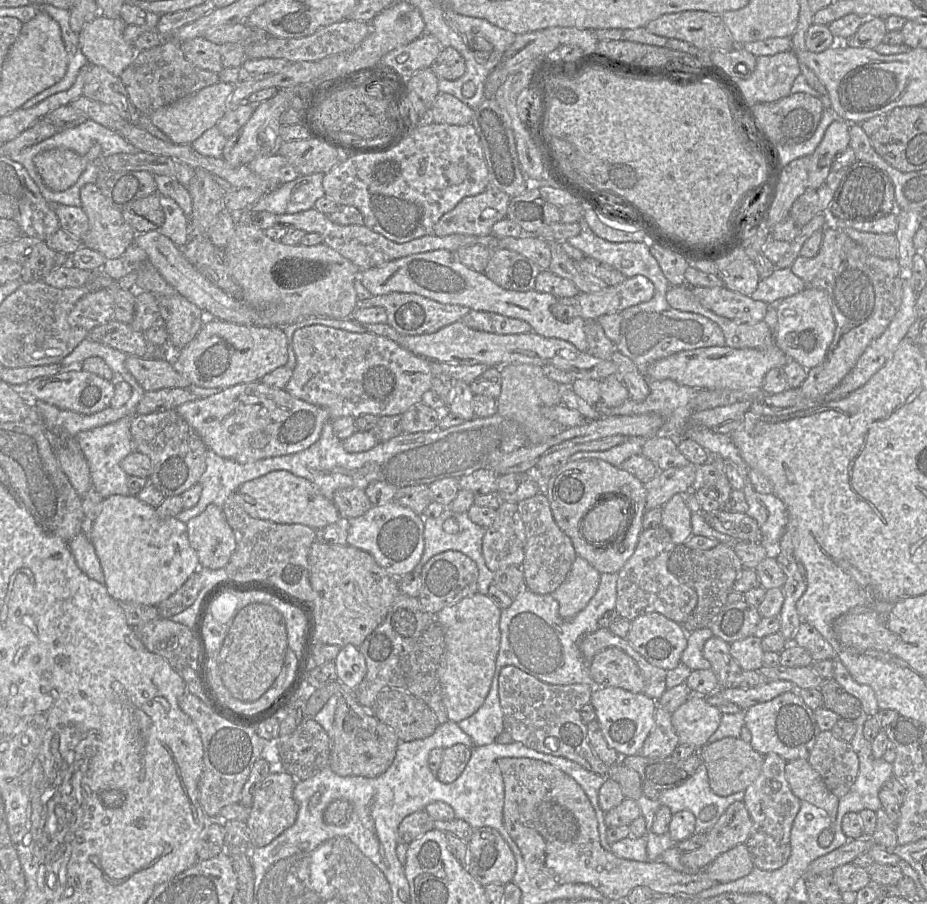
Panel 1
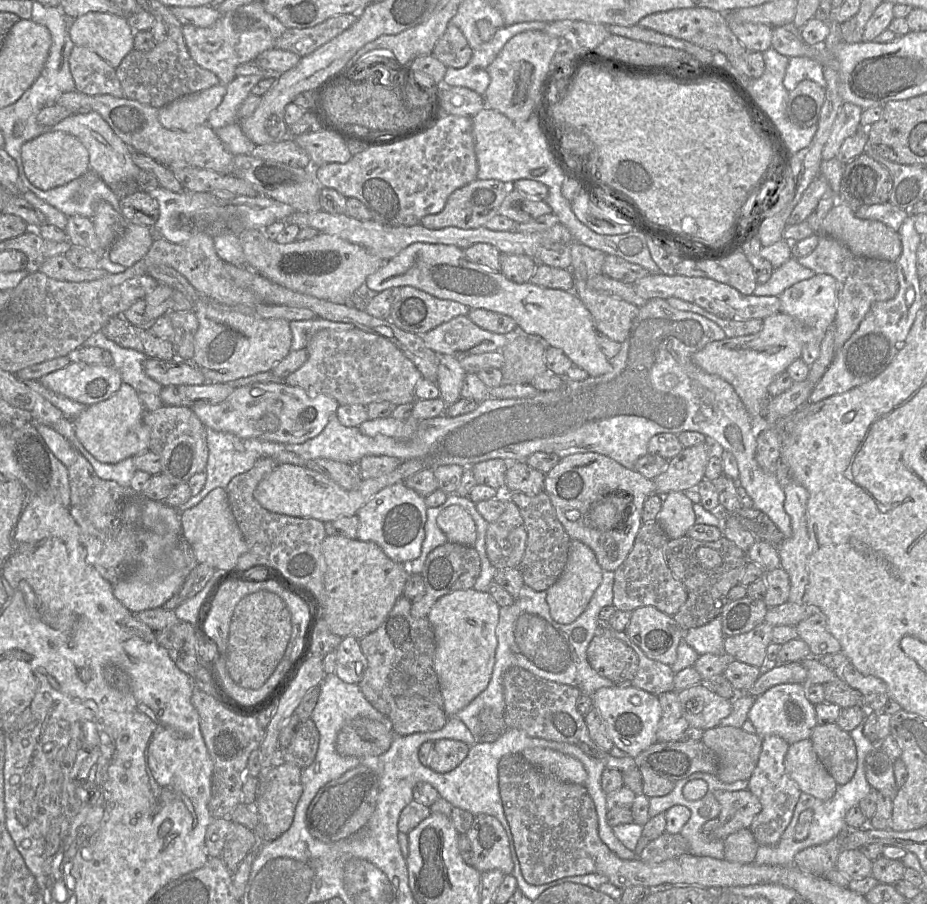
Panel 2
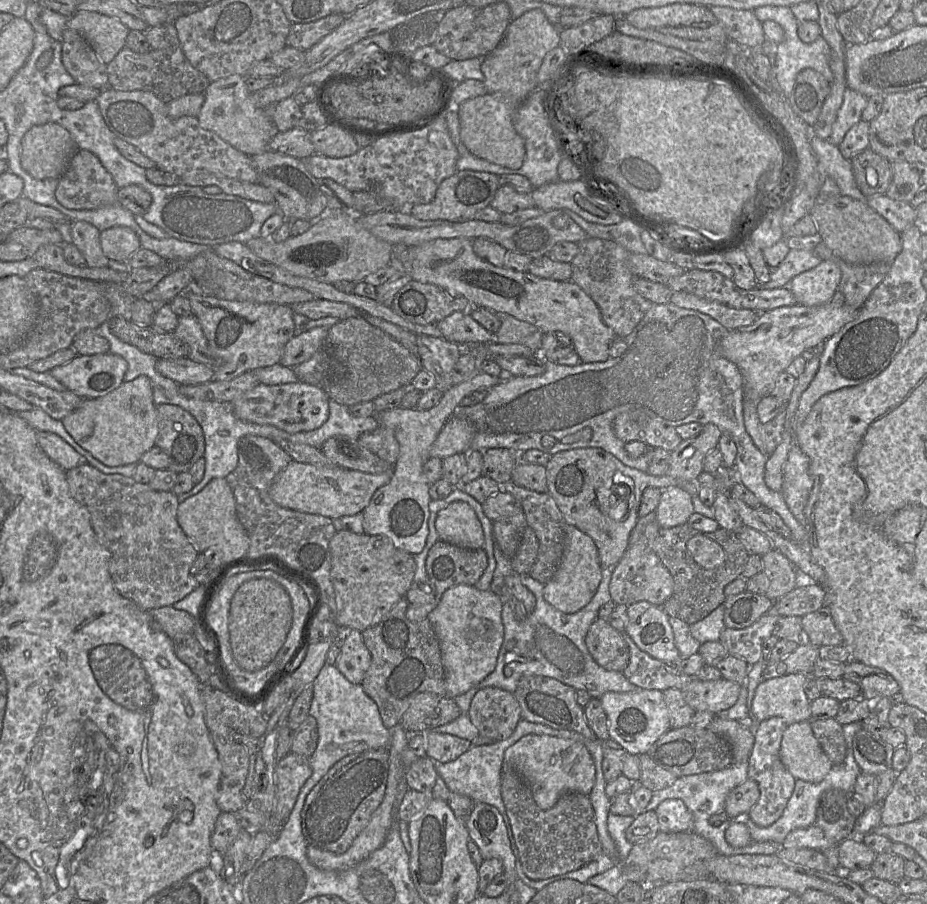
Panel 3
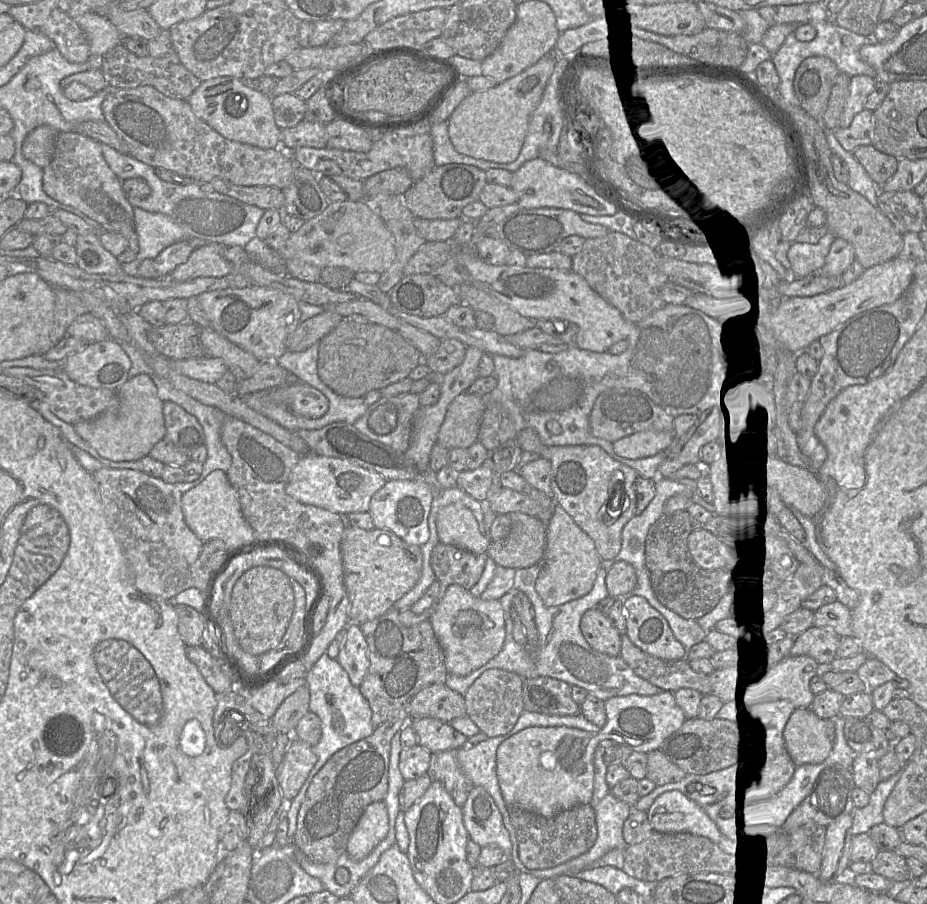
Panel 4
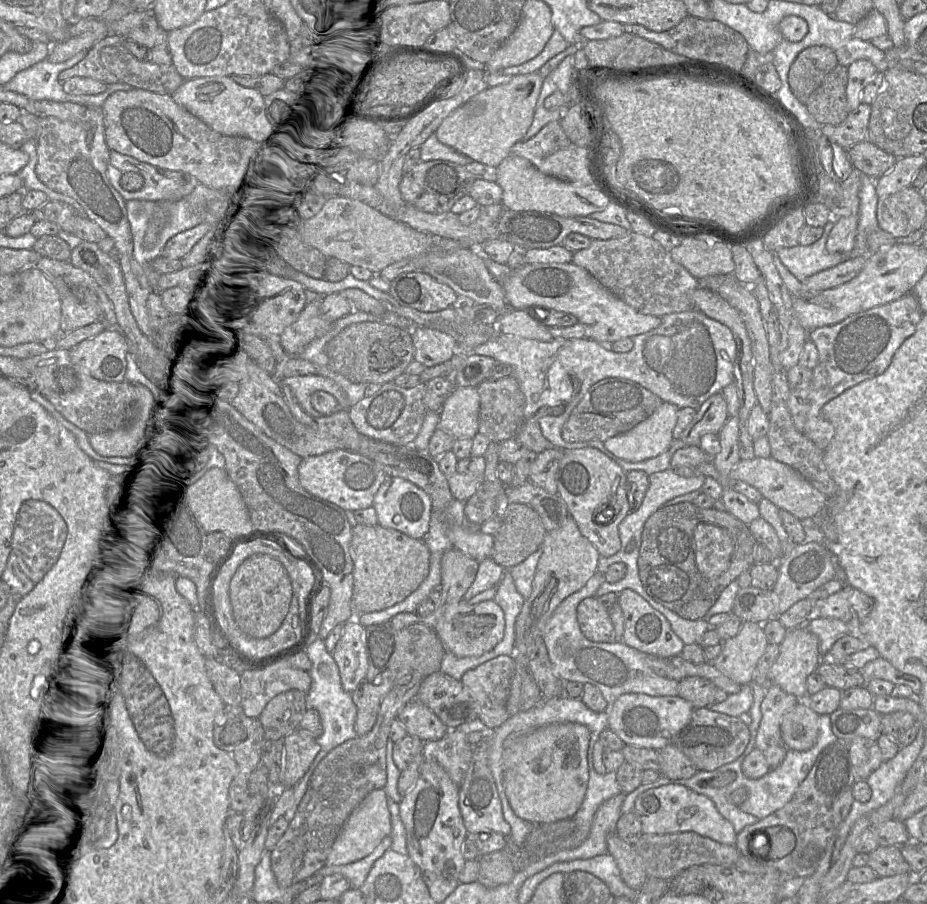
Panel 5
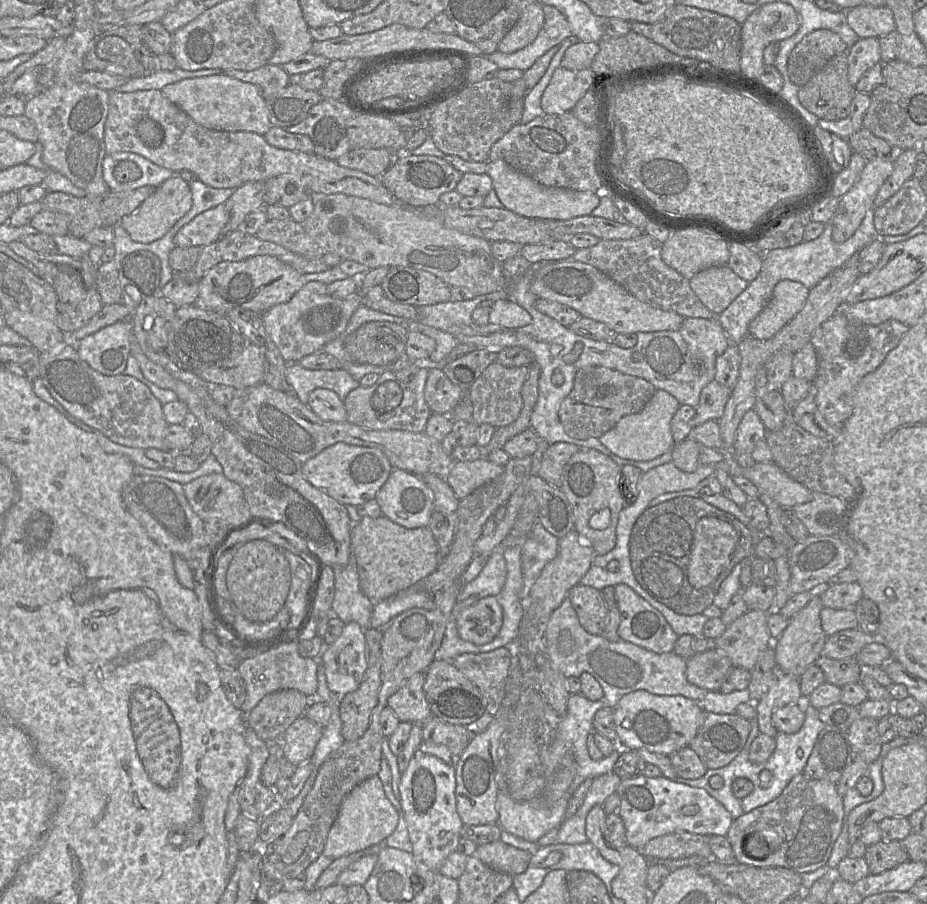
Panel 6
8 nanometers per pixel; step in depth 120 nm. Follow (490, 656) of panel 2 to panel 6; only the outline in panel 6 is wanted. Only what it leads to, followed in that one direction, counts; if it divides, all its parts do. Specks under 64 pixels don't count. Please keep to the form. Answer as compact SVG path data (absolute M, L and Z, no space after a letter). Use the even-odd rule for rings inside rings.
M486 596L459 612L456 627L461 639L484 645L496 637L502 621L503 611L497 597Z

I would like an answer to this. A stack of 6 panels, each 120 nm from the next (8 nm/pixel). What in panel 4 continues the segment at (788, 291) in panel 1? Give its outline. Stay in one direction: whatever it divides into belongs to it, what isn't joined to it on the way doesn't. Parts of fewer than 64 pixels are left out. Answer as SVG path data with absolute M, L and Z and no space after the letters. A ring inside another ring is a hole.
M827 231L816 244L793 242L787 252L791 277L801 279L820 270L835 238Z

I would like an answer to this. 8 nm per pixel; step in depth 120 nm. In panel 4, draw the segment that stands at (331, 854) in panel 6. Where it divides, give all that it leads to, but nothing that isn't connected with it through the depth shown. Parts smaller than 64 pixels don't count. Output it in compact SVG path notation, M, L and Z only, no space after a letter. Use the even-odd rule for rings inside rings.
M384 800L369 804L351 836L346 853L355 861L365 858L388 834L389 818Z

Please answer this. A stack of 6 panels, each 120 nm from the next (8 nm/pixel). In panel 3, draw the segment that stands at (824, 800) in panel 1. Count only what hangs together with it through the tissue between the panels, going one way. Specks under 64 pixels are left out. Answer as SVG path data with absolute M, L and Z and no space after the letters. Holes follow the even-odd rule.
M810 721L789 724L782 736L780 759L795 780L820 783L832 763L814 736Z

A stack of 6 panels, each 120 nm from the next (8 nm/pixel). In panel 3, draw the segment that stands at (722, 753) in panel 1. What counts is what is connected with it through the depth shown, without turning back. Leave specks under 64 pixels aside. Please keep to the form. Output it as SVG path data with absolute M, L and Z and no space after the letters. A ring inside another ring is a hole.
M717 715L708 729L727 739L731 746L733 762L748 762L755 740L755 734L751 730L744 728L737 720L722 719Z

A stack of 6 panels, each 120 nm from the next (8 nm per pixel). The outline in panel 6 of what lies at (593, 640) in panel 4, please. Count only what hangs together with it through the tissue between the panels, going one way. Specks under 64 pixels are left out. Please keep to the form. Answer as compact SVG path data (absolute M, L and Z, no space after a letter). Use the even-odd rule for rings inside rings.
M577 584L567 597L578 616L580 625L592 635L600 635L607 626L608 613L601 591L591 586Z

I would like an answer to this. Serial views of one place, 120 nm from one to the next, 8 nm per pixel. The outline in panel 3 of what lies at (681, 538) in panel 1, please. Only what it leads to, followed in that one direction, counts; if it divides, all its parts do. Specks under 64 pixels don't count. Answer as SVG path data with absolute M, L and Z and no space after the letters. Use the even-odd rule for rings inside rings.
M670 486L663 490L656 509L660 527L671 528L688 522L694 513L692 496L681 486Z

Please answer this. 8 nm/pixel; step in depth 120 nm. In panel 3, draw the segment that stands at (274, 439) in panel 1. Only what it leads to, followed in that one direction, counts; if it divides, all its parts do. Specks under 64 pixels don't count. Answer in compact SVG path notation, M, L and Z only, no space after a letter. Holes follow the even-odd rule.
M303 382L280 385L260 383L231 402L234 415L246 422L274 426L287 433L315 430L329 417L329 396L320 387Z

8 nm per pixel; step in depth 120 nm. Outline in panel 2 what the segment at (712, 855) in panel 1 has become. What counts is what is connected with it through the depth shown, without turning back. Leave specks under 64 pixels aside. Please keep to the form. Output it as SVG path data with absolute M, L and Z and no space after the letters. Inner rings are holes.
M748 789L716 790L714 796L720 804L719 827L714 831L715 839L725 840L730 834L749 829L762 808L759 799Z

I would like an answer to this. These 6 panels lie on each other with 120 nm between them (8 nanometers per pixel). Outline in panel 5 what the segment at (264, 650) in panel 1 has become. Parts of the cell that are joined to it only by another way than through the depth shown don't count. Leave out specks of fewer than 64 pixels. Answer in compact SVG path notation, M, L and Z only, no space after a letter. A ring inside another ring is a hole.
M253 555L237 569L230 582L230 600L240 630L251 638L266 638L283 623L293 597L292 584L284 566L268 555Z

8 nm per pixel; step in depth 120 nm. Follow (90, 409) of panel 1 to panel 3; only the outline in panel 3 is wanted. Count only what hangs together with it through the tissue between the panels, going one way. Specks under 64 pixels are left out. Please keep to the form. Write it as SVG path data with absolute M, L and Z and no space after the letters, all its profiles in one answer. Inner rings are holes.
M111 352L78 355L49 372L67 390L85 398L100 398L117 389L125 380L127 361Z

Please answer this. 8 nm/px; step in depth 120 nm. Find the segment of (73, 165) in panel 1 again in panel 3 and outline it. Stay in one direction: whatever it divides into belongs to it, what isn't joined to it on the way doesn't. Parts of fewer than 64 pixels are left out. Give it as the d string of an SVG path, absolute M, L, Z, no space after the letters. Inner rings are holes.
M58 123L31 127L21 141L21 165L37 180L60 179L79 147Z

